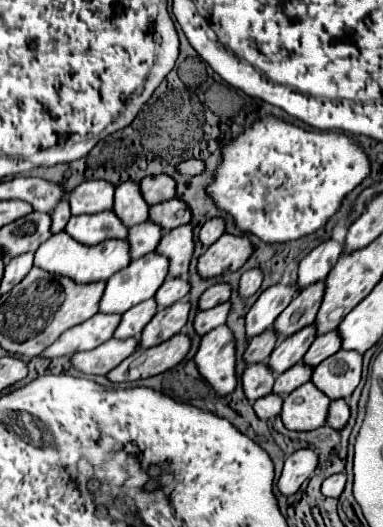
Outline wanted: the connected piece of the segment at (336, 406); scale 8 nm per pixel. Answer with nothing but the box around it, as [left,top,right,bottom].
[327,400,349,430]

